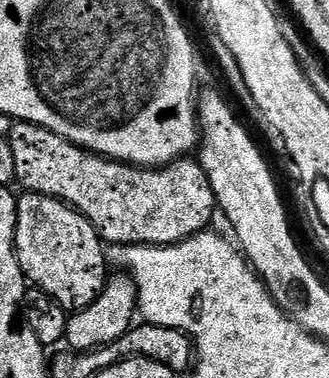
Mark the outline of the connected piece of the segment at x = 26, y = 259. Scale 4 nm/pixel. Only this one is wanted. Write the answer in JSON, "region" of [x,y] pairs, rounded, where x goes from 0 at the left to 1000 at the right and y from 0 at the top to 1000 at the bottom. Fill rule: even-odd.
{"region":[[[76,508],[49,540],[49,680],[76,741],[222,828],[283,807],[319,759],[322,648],[255,569],[170,521]]]}

